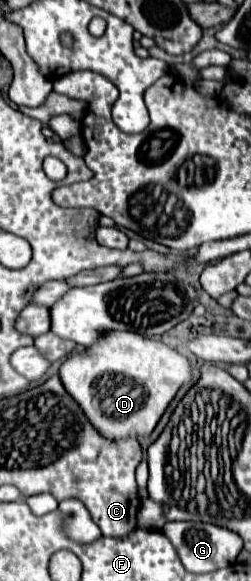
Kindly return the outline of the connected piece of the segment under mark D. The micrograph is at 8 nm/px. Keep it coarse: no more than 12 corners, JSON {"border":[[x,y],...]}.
{"border":[[103,334],[59,378],[107,440],[149,436],[187,356]]}

